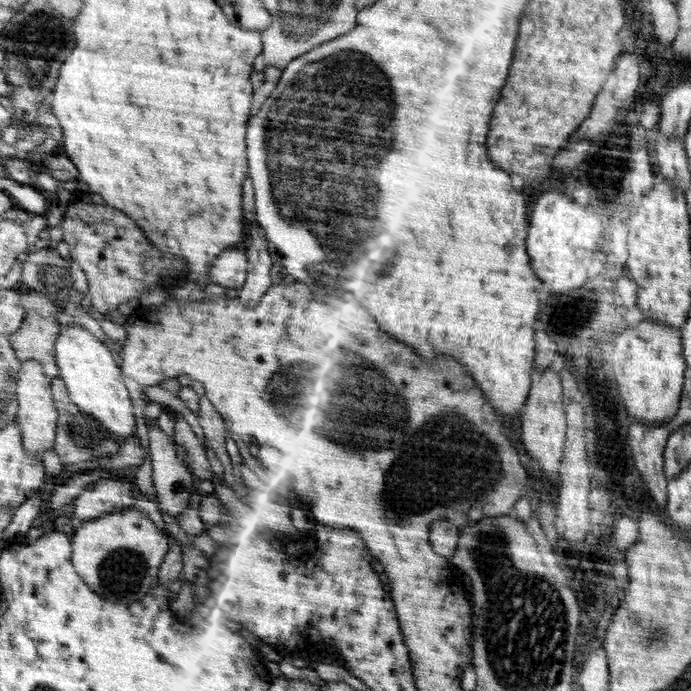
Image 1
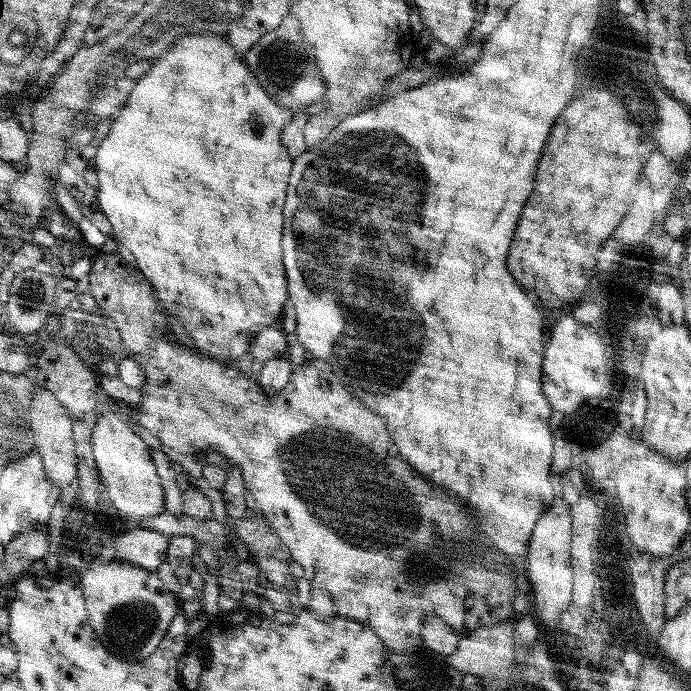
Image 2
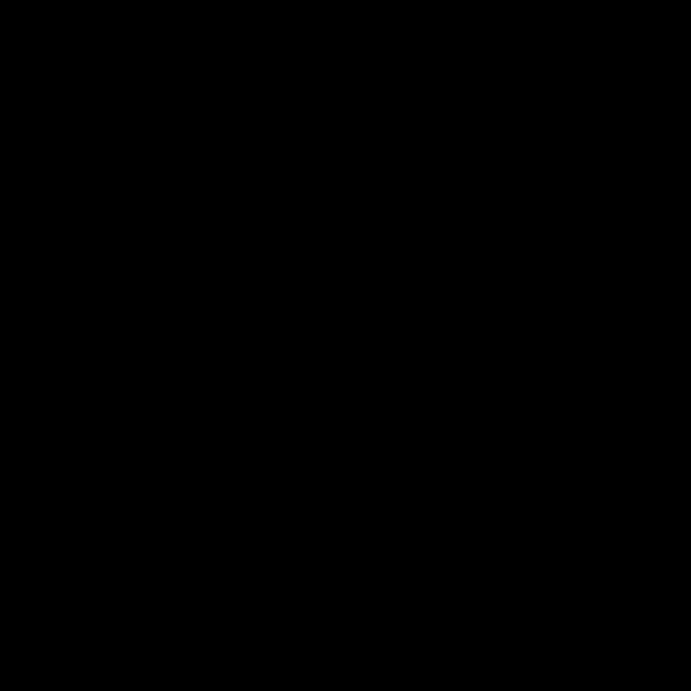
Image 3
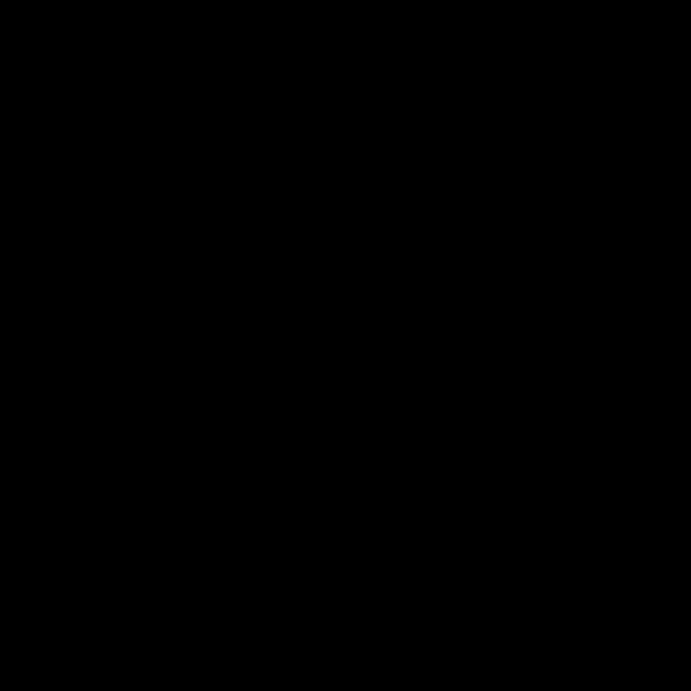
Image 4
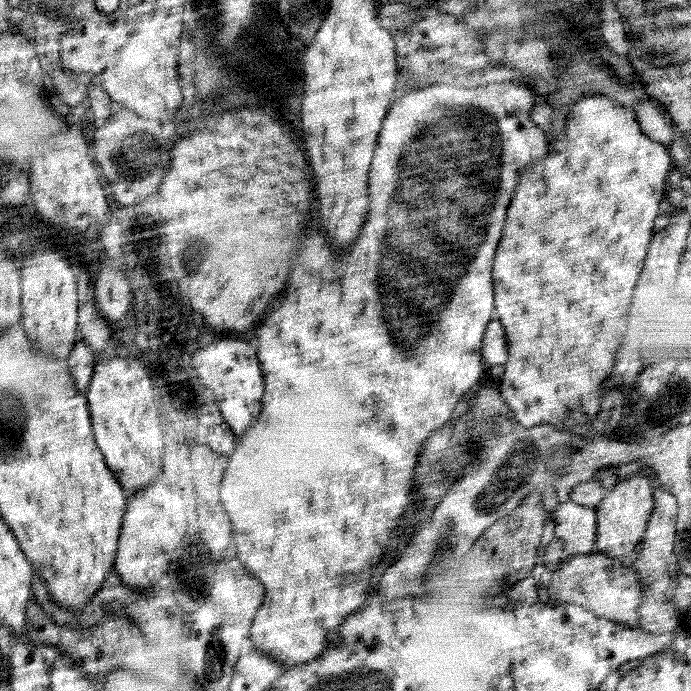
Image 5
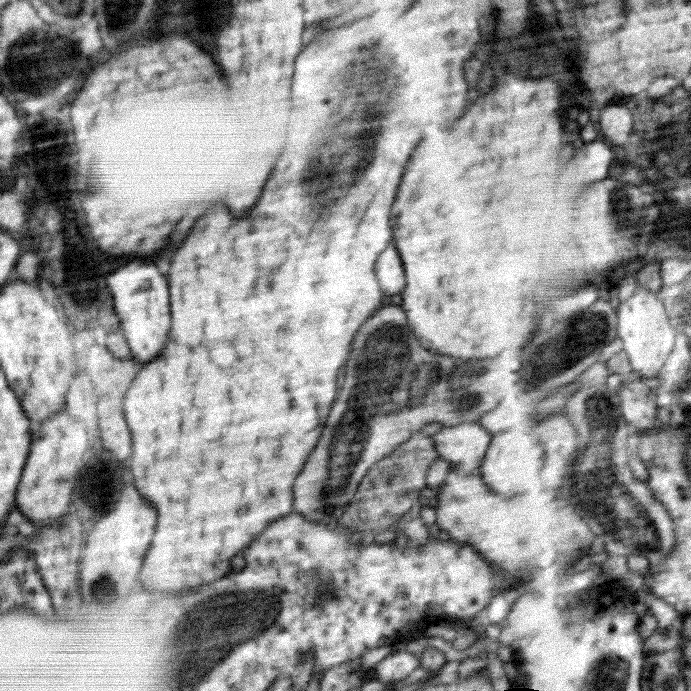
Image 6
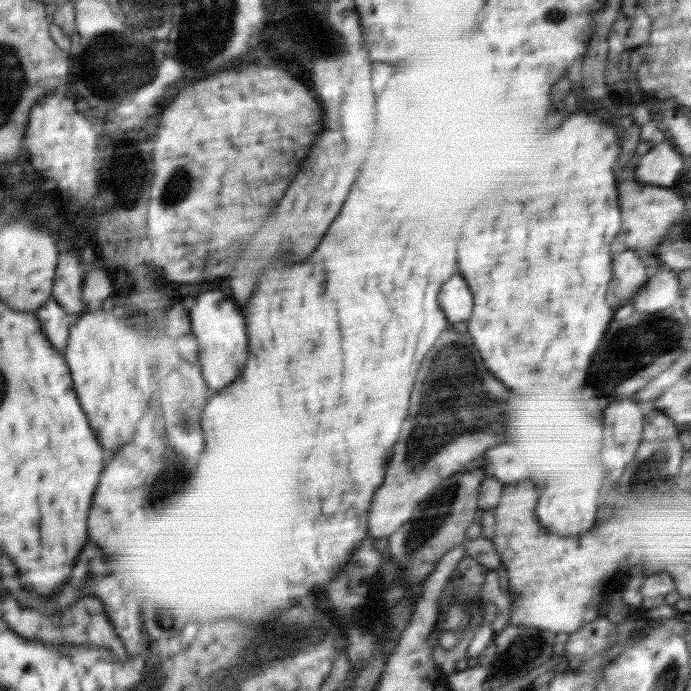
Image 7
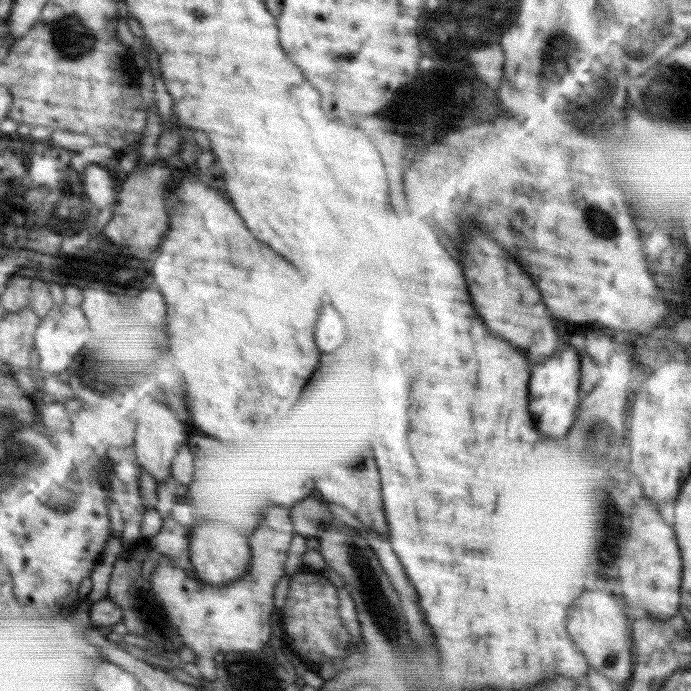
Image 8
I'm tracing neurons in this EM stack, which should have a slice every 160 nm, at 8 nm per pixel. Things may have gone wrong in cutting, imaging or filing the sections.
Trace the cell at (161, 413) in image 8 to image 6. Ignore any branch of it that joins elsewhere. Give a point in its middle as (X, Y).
(558, 438)

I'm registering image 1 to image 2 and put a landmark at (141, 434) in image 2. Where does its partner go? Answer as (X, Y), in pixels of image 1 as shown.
(120, 375)

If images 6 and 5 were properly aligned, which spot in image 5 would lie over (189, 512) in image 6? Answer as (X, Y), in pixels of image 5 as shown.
(294, 599)

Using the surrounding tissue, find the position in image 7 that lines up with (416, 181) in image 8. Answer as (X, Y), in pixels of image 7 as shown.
(351, 137)

